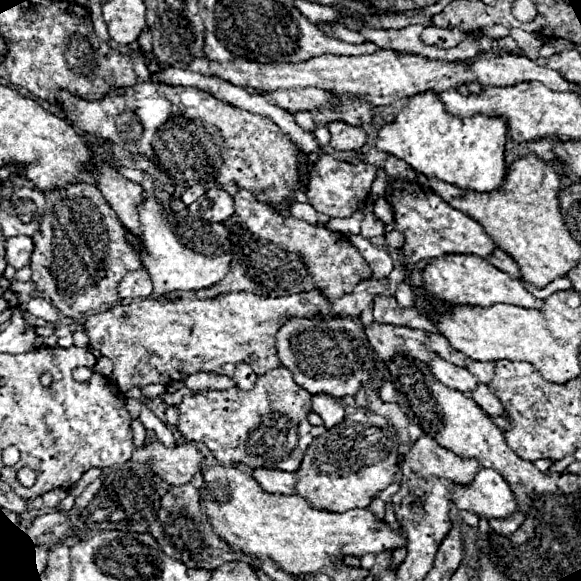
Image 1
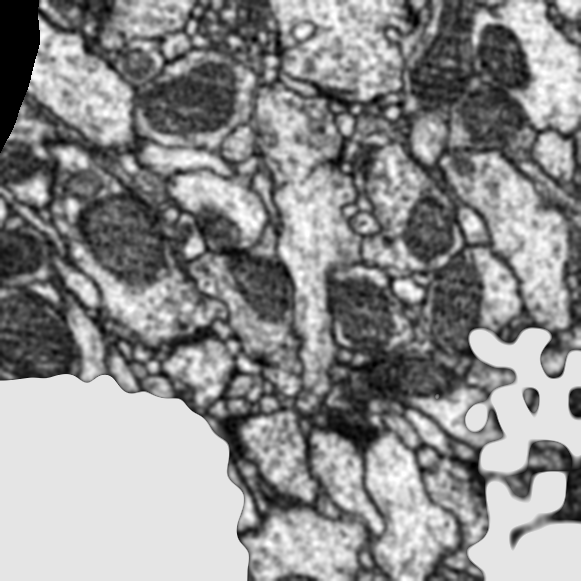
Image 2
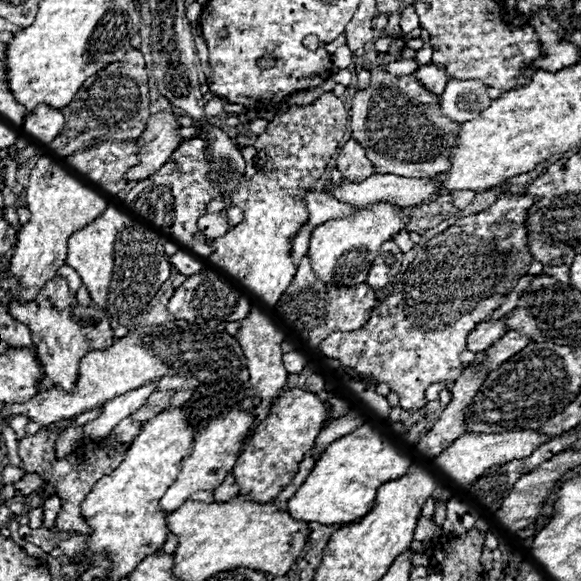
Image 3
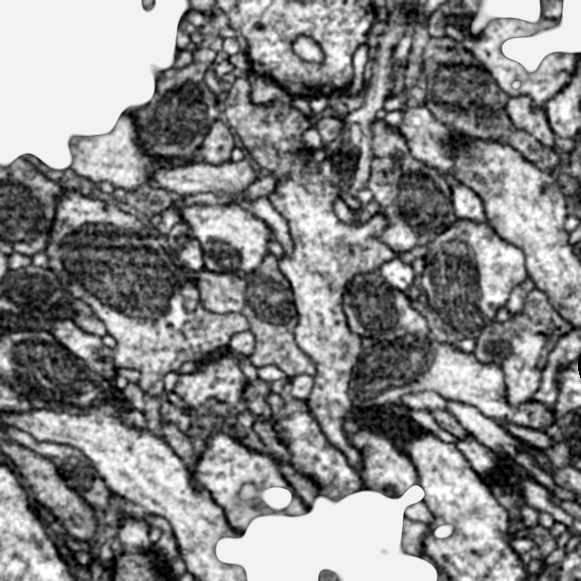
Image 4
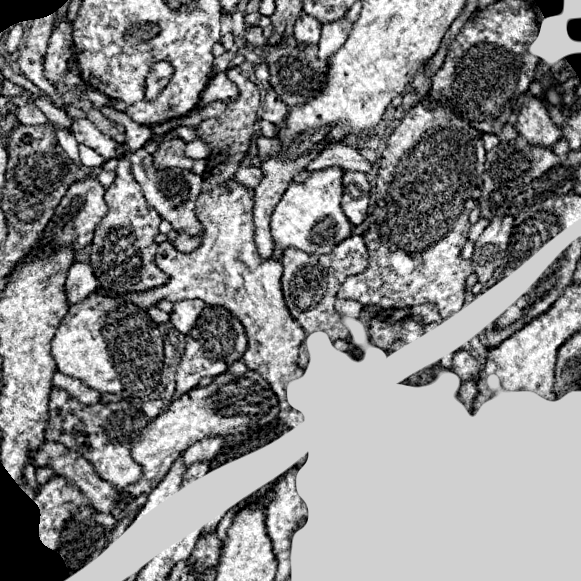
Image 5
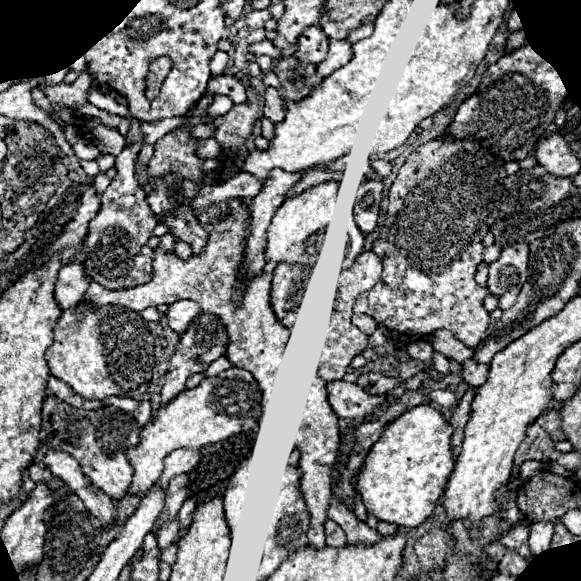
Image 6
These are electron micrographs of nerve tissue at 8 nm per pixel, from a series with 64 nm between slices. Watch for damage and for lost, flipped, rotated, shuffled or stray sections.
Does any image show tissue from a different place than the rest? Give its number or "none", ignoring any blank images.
none

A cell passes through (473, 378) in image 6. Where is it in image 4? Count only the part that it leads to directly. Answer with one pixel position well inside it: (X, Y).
(175, 415)

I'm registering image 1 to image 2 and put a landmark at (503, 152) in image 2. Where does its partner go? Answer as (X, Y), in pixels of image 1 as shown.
(221, 536)

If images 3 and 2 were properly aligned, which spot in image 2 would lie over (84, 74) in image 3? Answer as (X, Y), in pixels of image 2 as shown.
(522, 98)

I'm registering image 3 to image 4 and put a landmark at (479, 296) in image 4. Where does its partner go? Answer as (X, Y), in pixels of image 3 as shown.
(110, 284)

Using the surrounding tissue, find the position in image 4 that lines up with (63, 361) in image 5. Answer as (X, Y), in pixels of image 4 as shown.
(520, 274)

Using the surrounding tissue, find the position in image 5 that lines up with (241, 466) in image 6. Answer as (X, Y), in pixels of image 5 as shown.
(276, 486)

